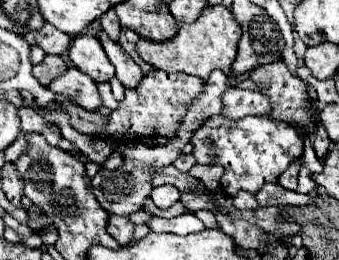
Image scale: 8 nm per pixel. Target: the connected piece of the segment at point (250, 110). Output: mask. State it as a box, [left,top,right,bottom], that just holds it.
[222,86,270,120]

